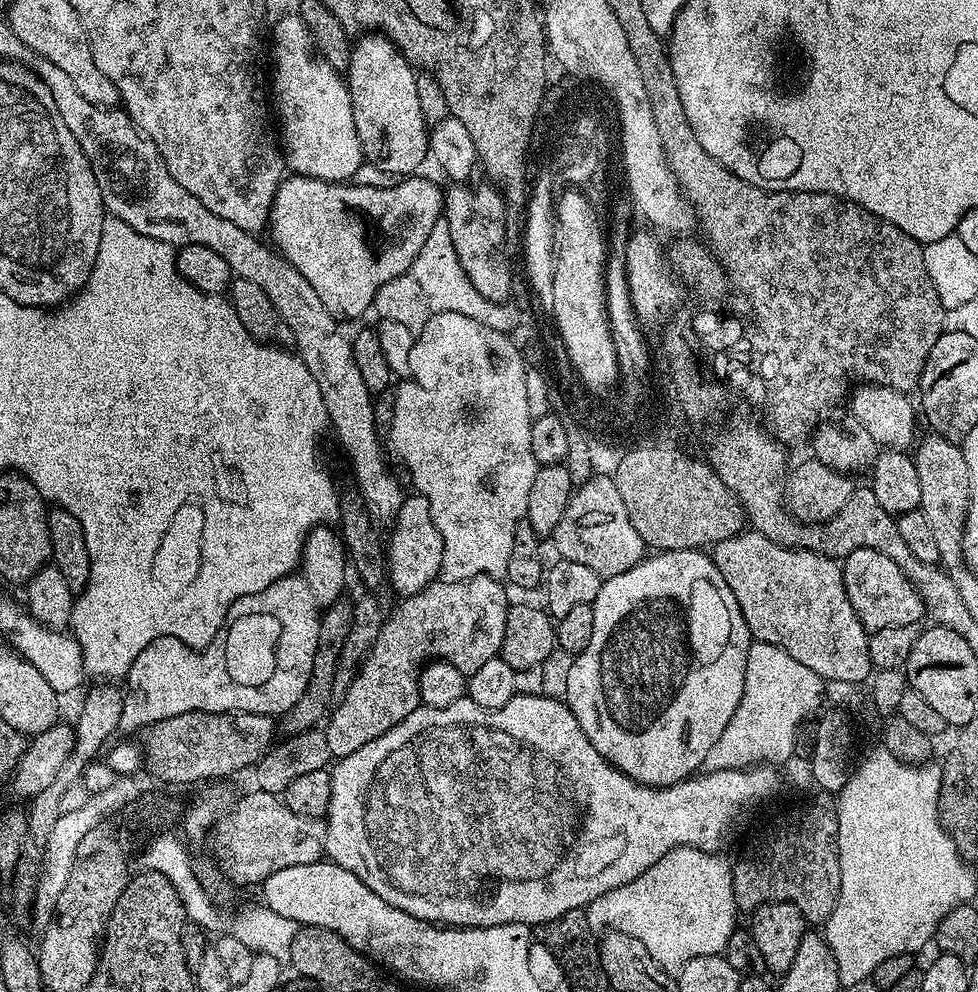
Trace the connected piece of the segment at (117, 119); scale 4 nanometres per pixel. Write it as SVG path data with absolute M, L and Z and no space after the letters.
M40 58L35 61L34 71L37 76L43 80L44 85L50 90L66 126L74 134L74 138L80 143L80 148L86 154L86 158L92 167L94 178L98 182L98 190L102 194L102 202L105 209L111 215L117 216L126 226L134 226L138 234L158 238L162 242L173 246L183 246L185 244L197 244L198 246L210 246L217 254L222 254L230 266L233 277L258 282L262 290L266 290L266 298L274 302L278 314L290 326L294 334L294 348L298 353L300 360L314 374L314 382L318 382L318 390L322 390L322 402L328 411L328 419L331 427L336 427L336 436L340 439L340 444L344 447L344 452L348 455L348 464L352 467L352 476L356 479L356 484L360 487L358 492L359 499L364 501L365 508L377 521L391 522L396 519L398 510L402 506L405 493L402 491L401 484L396 480L393 469L388 469L388 464L384 461L384 452L380 449L382 437L377 434L374 426L374 396L369 392L366 382L362 382L362 370L358 370L358 362L354 362L352 353L351 339L340 333L337 317L322 306L322 298L314 294L314 286L302 278L298 271L289 260L285 260L283 255L275 247L263 244L259 235L242 230L242 226L234 226L234 222L228 222L226 218L218 218L214 210L206 210L186 186L182 186L176 180L175 176L170 174L162 154L154 141L148 139L139 128L133 124L132 119L127 112L116 106L101 106L94 102L86 102L82 94L73 88L70 78L54 66L54 62Z

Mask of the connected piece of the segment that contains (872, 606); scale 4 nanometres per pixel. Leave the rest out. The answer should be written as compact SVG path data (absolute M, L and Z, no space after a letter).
M863 548L854 550L842 561L846 598L854 606L854 614L862 622L869 634L882 630L886 626L919 625L925 619L923 599L918 590L909 582L902 570L886 554L878 550Z

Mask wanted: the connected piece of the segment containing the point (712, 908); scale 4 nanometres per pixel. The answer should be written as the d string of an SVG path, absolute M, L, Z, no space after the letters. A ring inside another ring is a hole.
M687 846L674 848L672 851L667 852L667 854L664 855L658 863L655 863L654 866L649 868L649 870L644 871L639 875L634 882L628 882L620 888L607 891L605 895L600 895L594 902L588 904L585 912L587 914L587 921L590 922L593 931L600 932L604 929L608 929L609 931L616 930L634 936L644 944L646 950L650 952L652 958L663 970L670 974L678 972L682 965L688 961L692 961L696 957L721 955L726 946L726 942L729 941L730 934L732 934L733 930L738 926L738 920L736 920L736 916L738 917L738 909L734 902L732 867L730 860L727 860L727 858L724 857L724 854L703 852L697 848L689 848Z

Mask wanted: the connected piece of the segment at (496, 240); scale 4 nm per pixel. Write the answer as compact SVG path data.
M453 183L452 189L444 192L442 219L448 223L453 250L470 282L485 299L504 302L512 292L512 264L508 261L510 249L504 225L506 209L501 189L488 184L468 188L467 183Z

